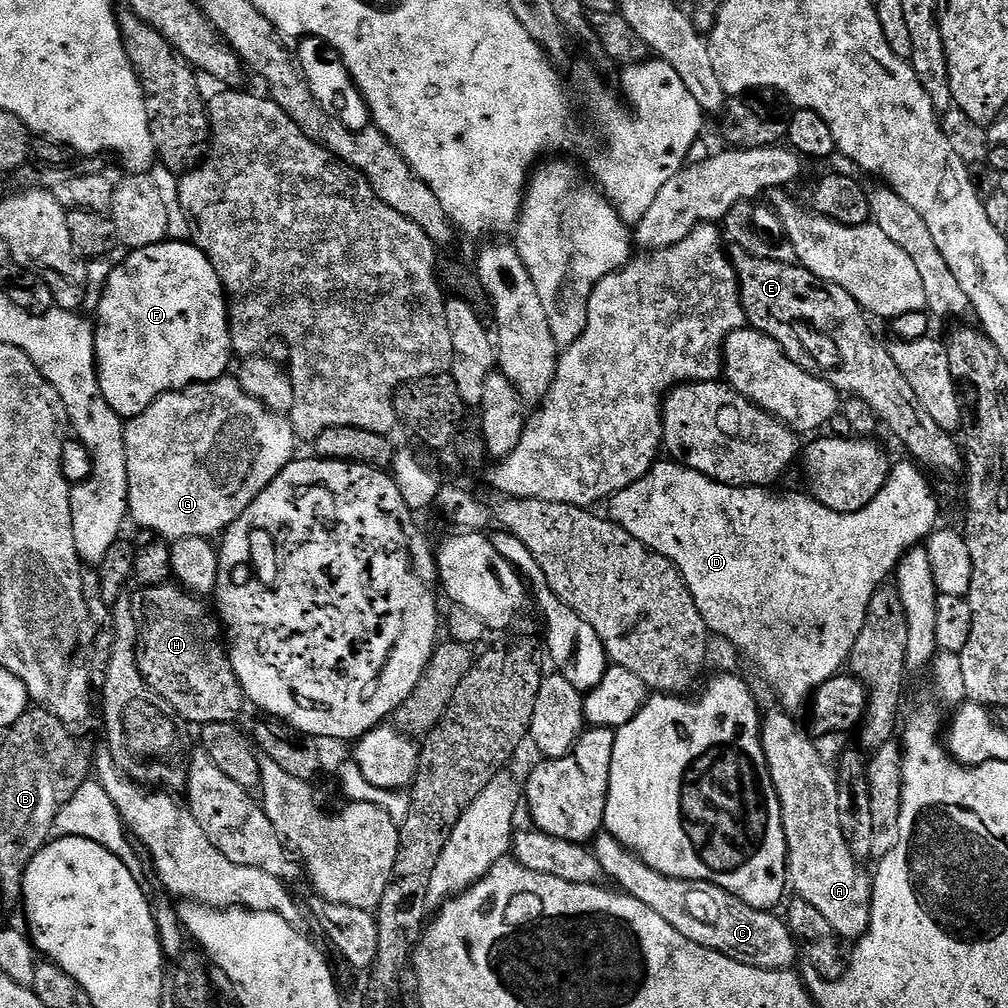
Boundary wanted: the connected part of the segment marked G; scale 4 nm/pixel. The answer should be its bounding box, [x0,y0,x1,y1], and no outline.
[123,374,274,542]

